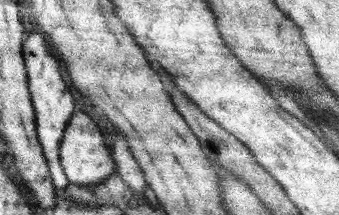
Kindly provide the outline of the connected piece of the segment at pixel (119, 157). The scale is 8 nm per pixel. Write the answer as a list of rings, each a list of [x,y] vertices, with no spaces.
[[[117,135],[111,149],[112,157],[116,164],[116,172],[119,173],[119,176],[126,182],[126,185],[132,188],[135,194],[144,194],[146,186],[144,172],[141,170],[139,163],[135,160],[123,136]]]

